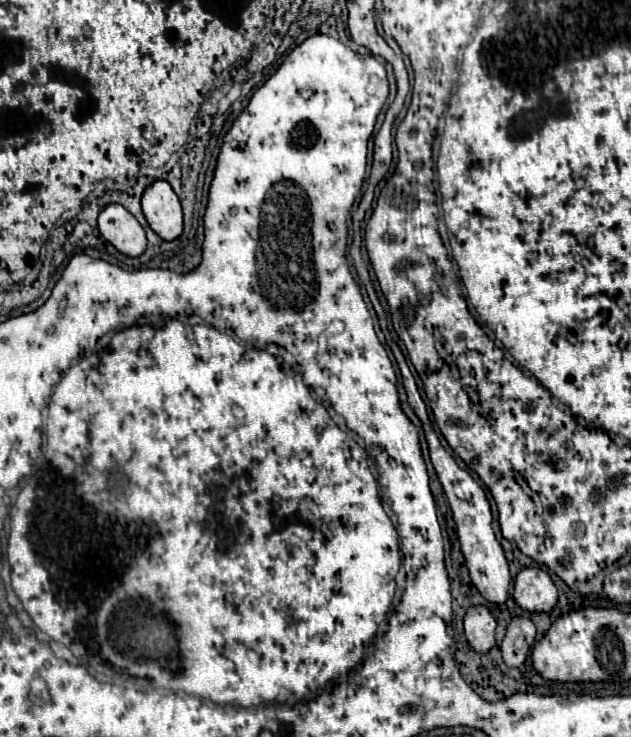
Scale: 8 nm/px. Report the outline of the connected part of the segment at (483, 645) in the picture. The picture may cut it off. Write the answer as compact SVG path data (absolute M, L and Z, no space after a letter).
M475 605L469 607L465 617L465 637L473 651L487 653L495 645L495 627L497 621L487 605Z

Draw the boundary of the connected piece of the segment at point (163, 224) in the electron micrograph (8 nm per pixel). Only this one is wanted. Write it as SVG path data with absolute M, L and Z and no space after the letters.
M167 181L151 183L141 197L143 215L149 227L165 241L173 241L183 231L181 203Z

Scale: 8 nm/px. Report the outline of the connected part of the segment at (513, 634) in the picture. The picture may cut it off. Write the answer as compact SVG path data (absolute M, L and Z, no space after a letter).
M517 617L511 621L507 635L501 643L503 661L507 667L521 667L535 643L535 625L527 617Z

